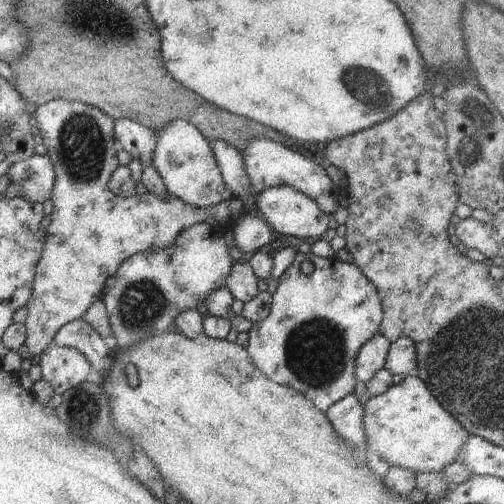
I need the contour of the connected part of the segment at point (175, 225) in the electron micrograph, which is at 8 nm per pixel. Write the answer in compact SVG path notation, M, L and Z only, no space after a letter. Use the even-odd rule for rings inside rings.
M55 98L37 108L32 109L36 117L36 131L41 136L43 145L47 147L48 156L55 164L56 184L52 193L53 208L50 214L51 226L46 232L49 236L63 238L60 242L49 240L43 245L41 260L37 264L34 281L34 294L27 304L26 318L27 339L25 348L28 356L41 356L54 343L55 338L67 324L76 319L83 319L89 308L104 298L107 280L115 277L124 263L135 254L155 252L176 244L184 231L200 223L211 227L228 228L235 220L235 205L224 201L211 207L197 208L181 201L173 194L166 193L159 197L153 192L134 194L128 198L120 198L109 190L109 180L117 170L118 144L115 140L115 121L103 110L76 101Z

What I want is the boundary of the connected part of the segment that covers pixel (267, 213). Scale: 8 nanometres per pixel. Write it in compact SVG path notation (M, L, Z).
M289 186L265 188L255 198L255 206L265 218L265 223L276 233L297 238L320 238L329 233L327 215L315 205L313 200Z

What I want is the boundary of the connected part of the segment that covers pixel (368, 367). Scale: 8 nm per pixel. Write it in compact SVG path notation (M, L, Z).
M379 333L365 340L353 360L354 376L357 381L367 383L375 372L383 369L389 344Z

